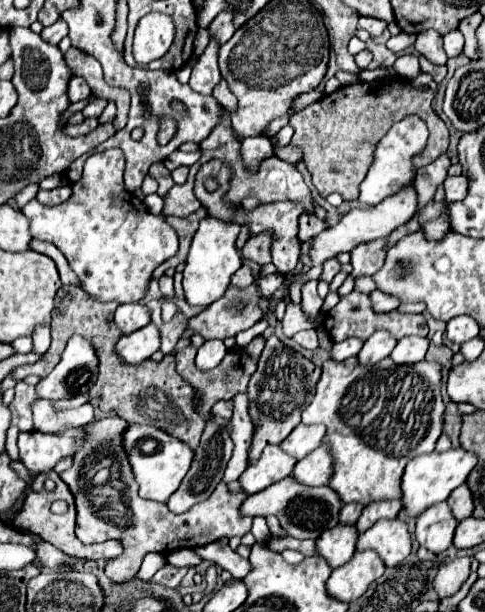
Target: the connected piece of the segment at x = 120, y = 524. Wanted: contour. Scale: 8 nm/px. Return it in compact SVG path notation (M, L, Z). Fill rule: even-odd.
M109 416L99 422L93 422L87 426L81 448L73 454L73 466L65 472L61 472L61 480L69 486L71 494L75 496L75 508L77 508L77 538L83 544L95 544L95 542L107 542L107 540L119 540L123 546L123 554L109 560L105 564L105 574L115 584L129 582L147 552L159 552L169 554L177 548L199 548L211 542L217 542L219 538L231 538L231 536L243 536L251 530L249 516L241 514L241 504L247 498L243 490L231 492L225 482L221 482L213 494L195 504L189 512L173 514L165 504L143 500L138 494L138 484L131 472L131 464L127 458L127 452L123 448L123 432L127 430L127 422L119 416ZM97 448L103 448L111 452L111 458L115 458L113 470L109 470L109 480L103 484L89 482L83 474L83 462L89 454L93 454Z

